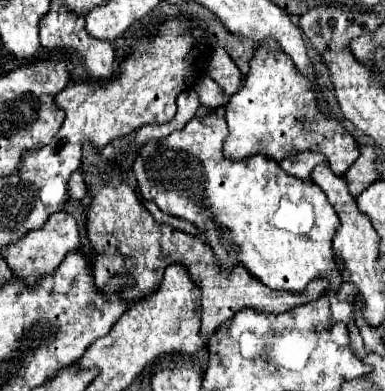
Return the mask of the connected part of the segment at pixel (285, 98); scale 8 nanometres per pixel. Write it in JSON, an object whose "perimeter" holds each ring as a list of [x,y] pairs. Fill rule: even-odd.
{"perimeter":[[[256,49],[242,89],[234,93],[226,105],[226,121],[230,133],[224,141],[224,155],[230,161],[244,161],[264,153],[280,163],[284,157],[316,151],[324,153],[334,173],[344,175],[360,155],[358,143],[340,121],[328,121],[328,117],[320,113],[316,99],[310,95],[308,81],[296,73],[296,67],[284,57],[284,53]]]}

